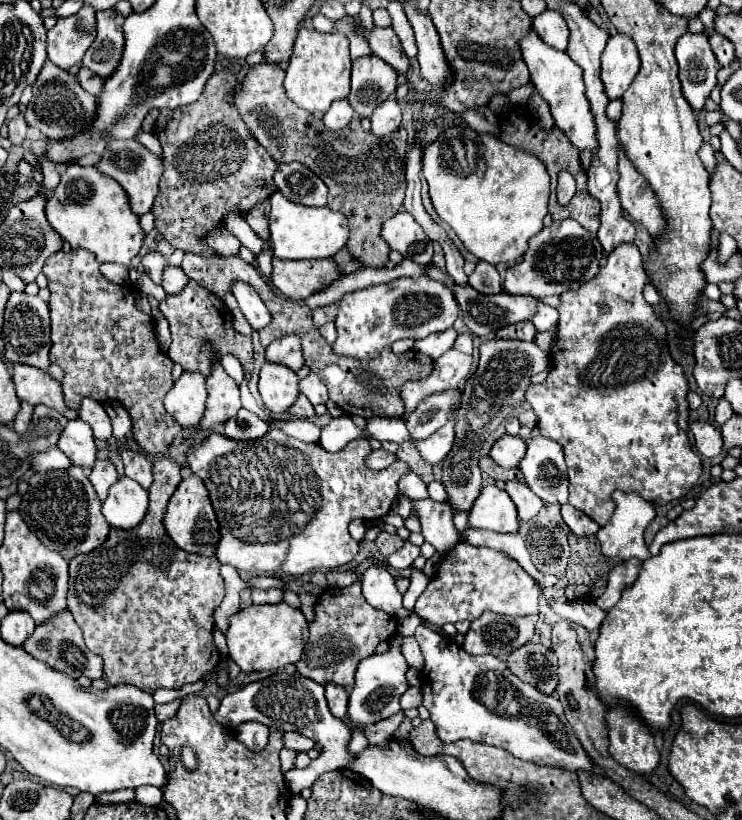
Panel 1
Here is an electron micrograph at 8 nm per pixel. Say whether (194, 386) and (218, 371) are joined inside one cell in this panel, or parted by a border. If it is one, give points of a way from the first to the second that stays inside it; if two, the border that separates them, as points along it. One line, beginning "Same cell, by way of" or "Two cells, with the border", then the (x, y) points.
Two cells, with the border (182, 428), (196, 428), (196, 426), (201, 422), (201, 417), (203, 417), (204, 415), (208, 397), (206, 388), (206, 378)

